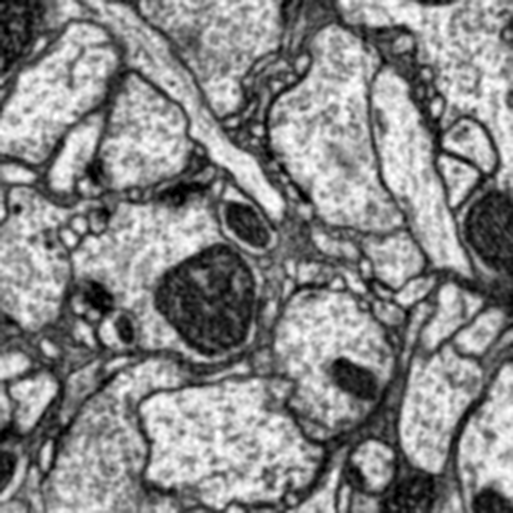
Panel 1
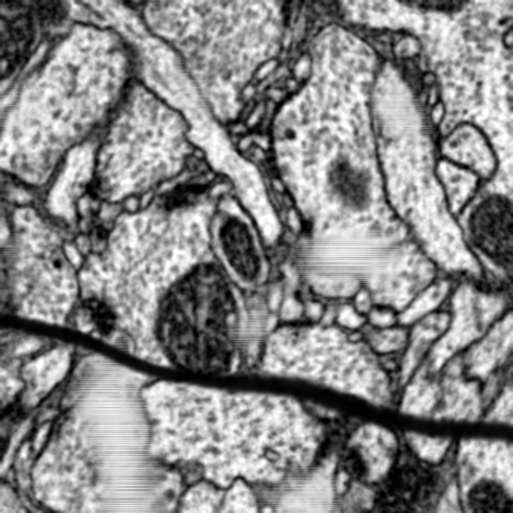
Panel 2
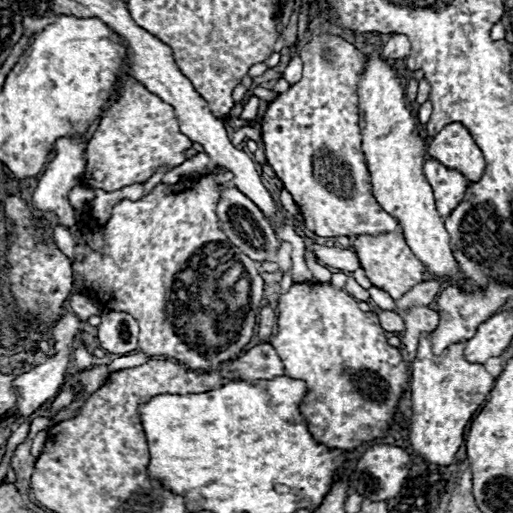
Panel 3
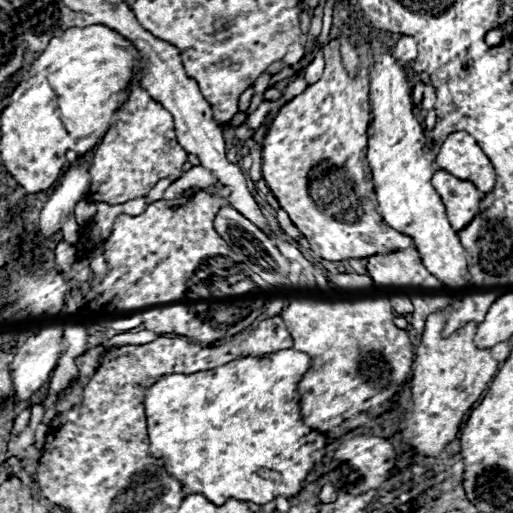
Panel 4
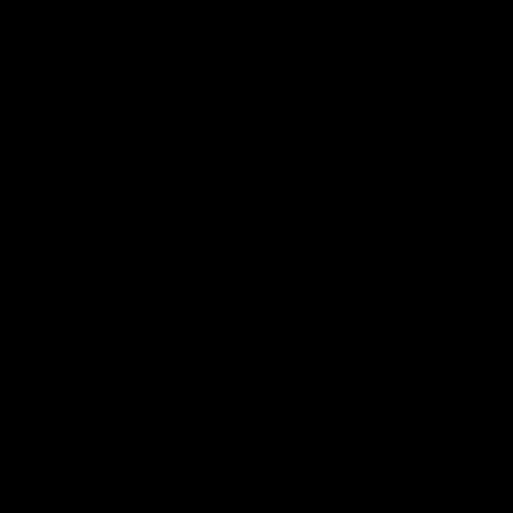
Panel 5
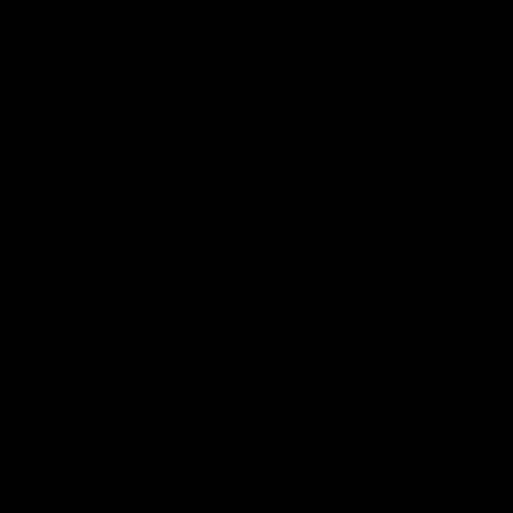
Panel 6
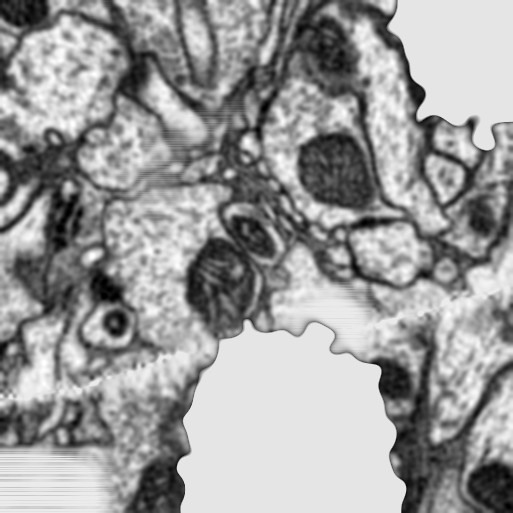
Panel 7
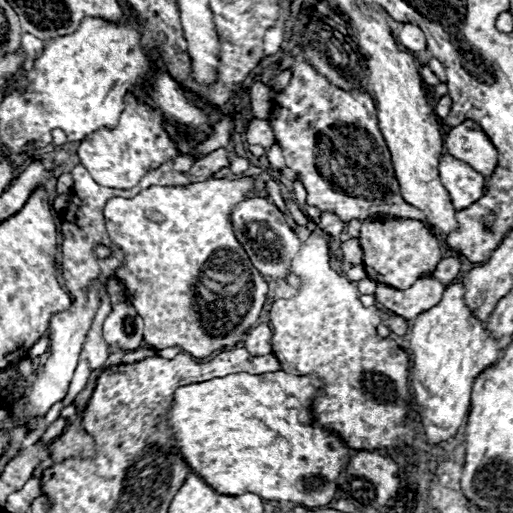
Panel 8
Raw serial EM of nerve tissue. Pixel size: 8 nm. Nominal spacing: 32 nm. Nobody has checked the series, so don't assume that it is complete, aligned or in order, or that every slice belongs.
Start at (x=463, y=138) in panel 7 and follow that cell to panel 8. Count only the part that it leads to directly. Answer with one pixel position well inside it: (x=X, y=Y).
(x=469, y=142)

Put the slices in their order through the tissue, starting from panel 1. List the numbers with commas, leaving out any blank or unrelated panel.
1, 2, 3, 4, 7, 8

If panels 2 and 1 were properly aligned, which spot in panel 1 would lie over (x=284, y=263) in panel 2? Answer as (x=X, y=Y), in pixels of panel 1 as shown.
(x=291, y=230)

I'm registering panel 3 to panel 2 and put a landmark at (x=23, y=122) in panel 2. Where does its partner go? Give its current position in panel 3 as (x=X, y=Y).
(x=10, y=110)

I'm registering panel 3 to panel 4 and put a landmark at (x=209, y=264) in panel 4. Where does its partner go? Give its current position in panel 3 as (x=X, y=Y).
(x=203, y=253)

